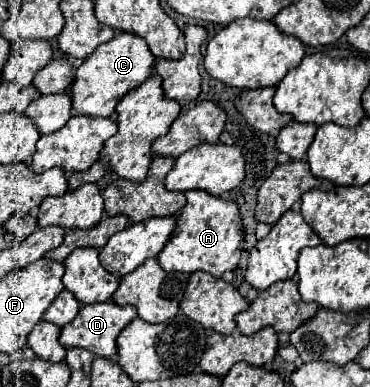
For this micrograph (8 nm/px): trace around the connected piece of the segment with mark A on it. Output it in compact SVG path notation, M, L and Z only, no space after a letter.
M187 190L185 196L187 204L183 206L177 218L177 228L171 240L161 250L161 254L157 256L161 268L167 272L183 274L203 270L215 278L219 278L227 270L235 270L243 244L243 224L237 204L199 190Z

